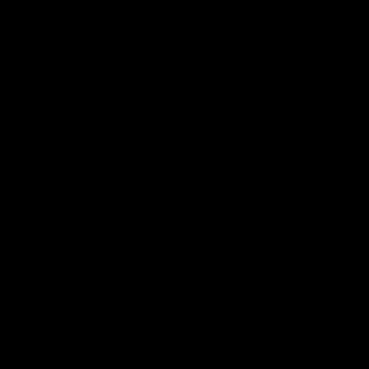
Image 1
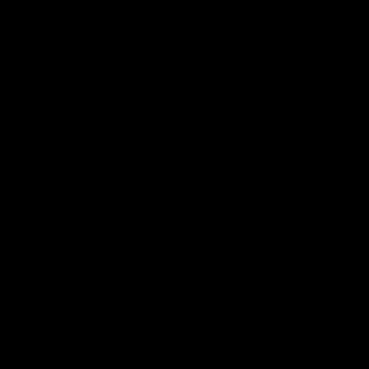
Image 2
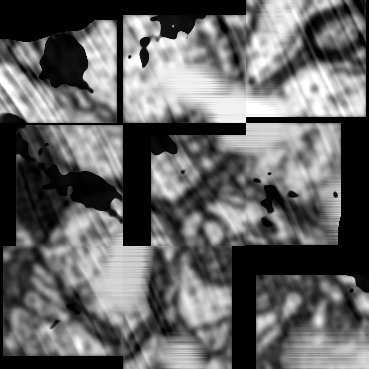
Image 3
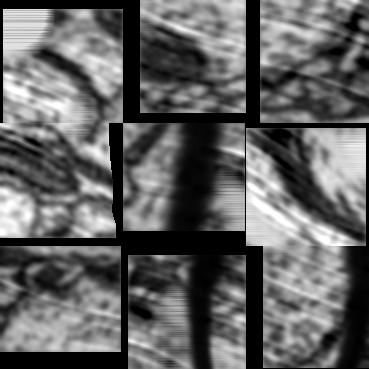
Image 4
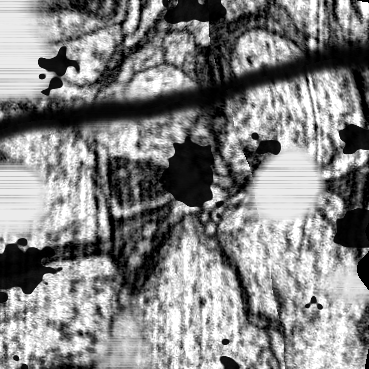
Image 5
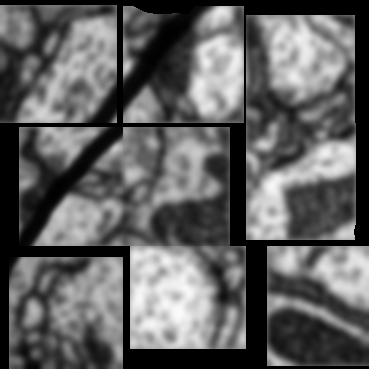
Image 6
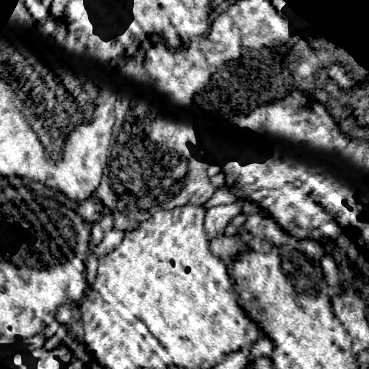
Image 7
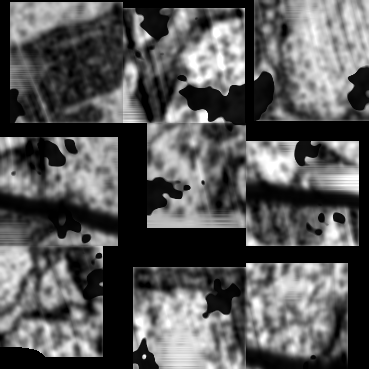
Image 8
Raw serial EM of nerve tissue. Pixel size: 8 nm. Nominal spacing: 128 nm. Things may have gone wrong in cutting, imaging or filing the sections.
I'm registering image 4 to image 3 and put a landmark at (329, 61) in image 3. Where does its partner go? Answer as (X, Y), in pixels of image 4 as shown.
(328, 194)

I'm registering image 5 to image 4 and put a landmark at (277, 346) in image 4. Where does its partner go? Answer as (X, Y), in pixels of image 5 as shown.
(89, 217)

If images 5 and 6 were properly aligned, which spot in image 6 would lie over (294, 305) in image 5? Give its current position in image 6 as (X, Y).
(28, 277)

